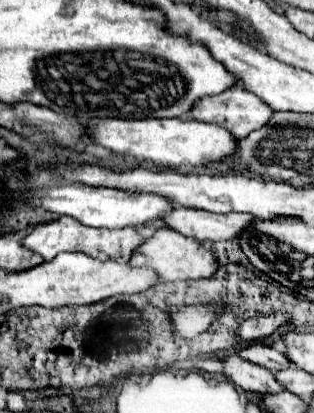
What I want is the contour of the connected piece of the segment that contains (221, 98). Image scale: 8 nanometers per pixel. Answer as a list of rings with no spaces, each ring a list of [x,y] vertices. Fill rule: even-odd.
[[[233,85],[229,87],[229,91],[199,99],[189,111],[191,119],[203,121],[203,123],[217,123],[219,127],[225,127],[235,139],[243,139],[251,131],[263,127],[271,119],[271,115],[273,115],[273,109],[267,103],[263,103],[259,97],[255,97],[253,93],[245,91],[241,85]]]

